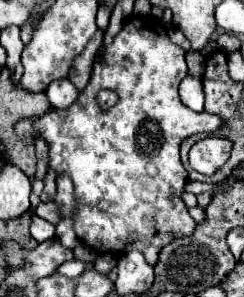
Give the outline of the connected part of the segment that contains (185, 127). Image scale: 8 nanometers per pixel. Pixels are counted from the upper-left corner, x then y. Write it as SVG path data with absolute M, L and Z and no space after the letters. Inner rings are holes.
M154 16L126 18L122 30L102 50L102 54L94 58L90 82L82 90L78 102L68 110L52 108L42 117L26 118L16 124L20 138L41 137L50 144L50 168L54 168L56 174L70 174L76 190L74 230L80 242L96 254L122 256L128 250L140 250L150 266L158 262L158 254L168 242L182 238L184 234L192 234L196 228L196 222L182 200L188 180L180 162L180 142L196 132L214 132L224 126L224 120L218 114L198 114L180 102L178 84L188 72L184 60L186 52L168 38L166 28L158 22L160 20ZM102 88L118 94L118 104L106 112L100 110L96 102L96 94Z

